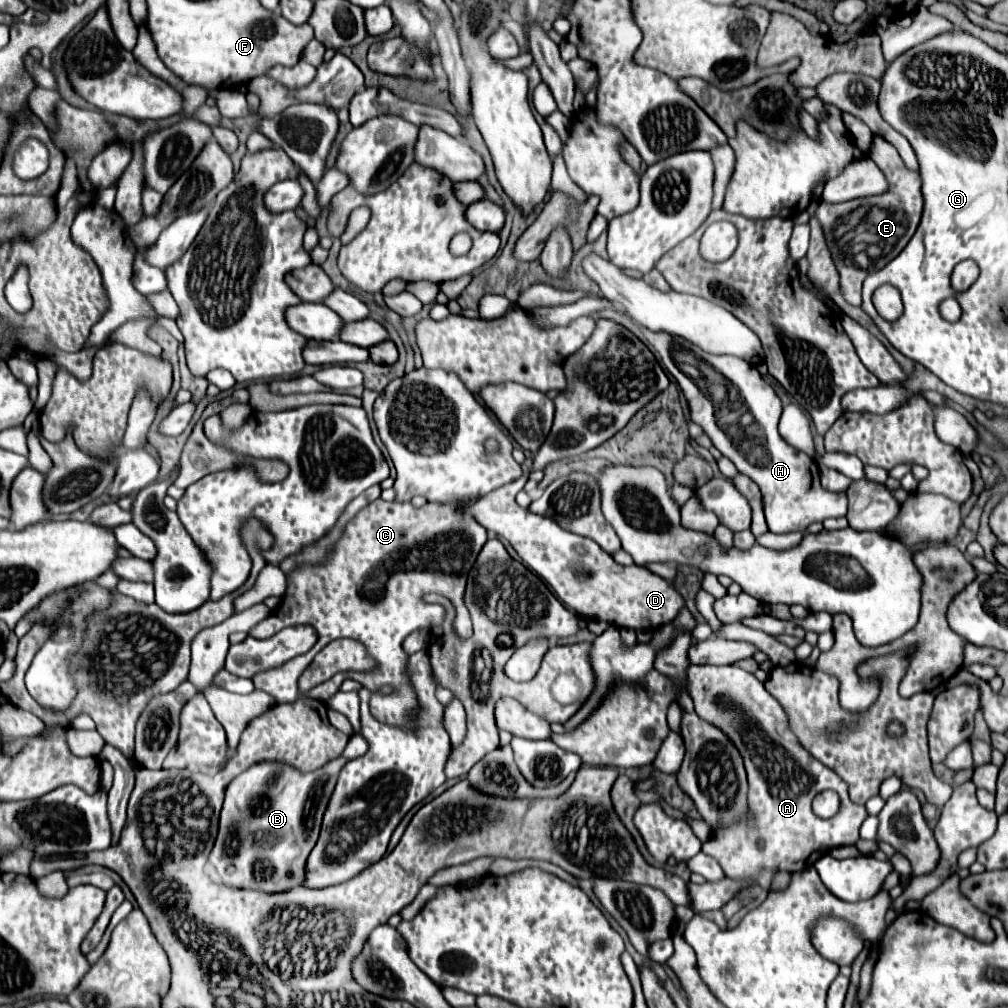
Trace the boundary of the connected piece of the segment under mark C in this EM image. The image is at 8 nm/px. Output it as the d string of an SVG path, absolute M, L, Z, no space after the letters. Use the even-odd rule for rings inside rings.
M474 497L472 501L466 499L462 503L450 503L450 505L438 505L438 503L426 503L424 507L414 507L412 503L388 503L382 499L372 501L368 507L364 507L344 529L342 539L336 543L334 547L334 555L328 559L328 563L324 567L302 567L298 571L294 571L292 575L288 575L288 589L278 605L278 613L270 613L268 619L260 621L254 629L252 629L252 637L256 639L268 639L272 635L276 635L278 631L286 629L286 627L294 627L294 625L310 625L316 629L318 633L318 641L316 645L304 653L298 655L290 661L286 661L284 665L272 667L268 671L258 673L256 677L252 677L252 683L256 689L266 691L268 695L272 695L276 699L276 703L294 703L302 697L296 681L300 679L300 675L304 673L304 669L312 663L314 655L330 641L340 639L340 637L350 637L356 639L360 643L366 645L366 649L374 655L374 659L378 661L378 669L376 671L360 671L360 673L338 673L332 679L328 679L324 685L314 687L312 691L304 693L312 699L318 701L328 701L342 685L344 679L356 679L360 681L364 687L368 687L370 691L374 691L374 717L380 723L388 723L406 731L416 731L416 719L422 711L420 703L418 703L418 695L414 691L414 687L410 685L410 677L408 677L408 655L402 649L402 641L418 631L418 629L434 629L438 627L444 617L446 617L446 609L442 605L428 605L422 603L418 599L418 595L424 593L440 593L444 597L448 597L454 605L456 605L456 631L462 637L470 637L472 635L472 621L470 621L470 613L468 607L464 603L464 589L466 589L466 581L468 581L468 573L472 569L472 565L476 563L476 557L480 553L480 549L486 543L486 529L468 513L468 509L478 501L480 497ZM382 685L392 685L394 693L390 695L380 695L376 693Z

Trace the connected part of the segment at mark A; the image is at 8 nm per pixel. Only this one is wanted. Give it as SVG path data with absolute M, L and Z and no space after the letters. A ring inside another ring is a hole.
M690 665L688 691L698 717L718 727L734 743L748 773L748 801L754 813L752 823L738 823L736 827L728 827L728 831L716 831L702 843L702 851L720 863L726 877L738 881L748 879L768 889L778 871L802 871L808 859L810 865L814 865L834 847L854 845L858 841L858 829L868 815L866 807L852 803L846 783L824 763L812 759L800 745L790 729L786 711L766 691L764 683L734 665ZM826 789L840 795L842 809L832 819L816 819L812 799Z

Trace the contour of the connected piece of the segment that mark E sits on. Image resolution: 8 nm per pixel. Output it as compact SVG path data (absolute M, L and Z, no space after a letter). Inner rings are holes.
M874 137L868 155L888 175L888 181L892 183L892 191L876 195L876 197L860 199L860 209L858 209L856 201L840 203L840 205L818 201L818 211L816 211L816 217L824 229L824 235L826 235L826 243L830 247L832 257L834 257L836 269L840 273L840 285L842 285L844 299L852 305L862 303L860 289L862 289L862 281L868 275L868 269L872 267L872 263L878 261L878 269L882 269L886 263L890 263L906 247L906 243L914 235L914 231L920 223L920 215L922 215L920 175L916 171L910 171L904 167L894 145L890 145L882 137ZM850 213L852 215L856 213L858 219L854 219L854 221L858 221L856 223L858 229L854 229L854 235L844 235L846 229L852 227L848 223Z

